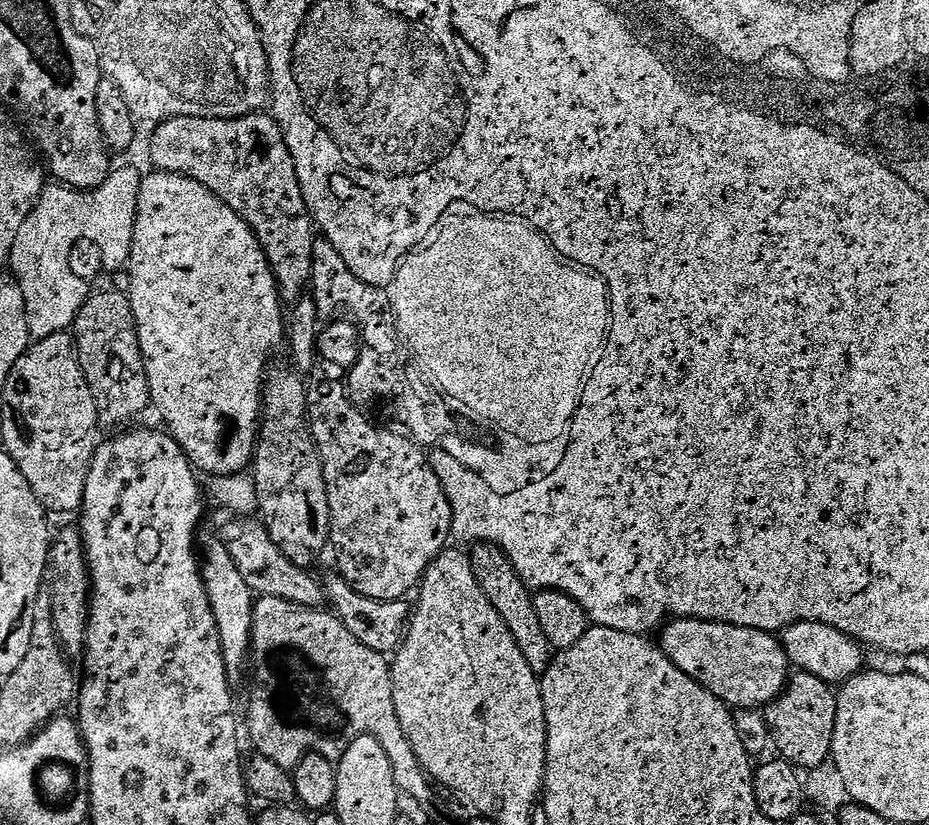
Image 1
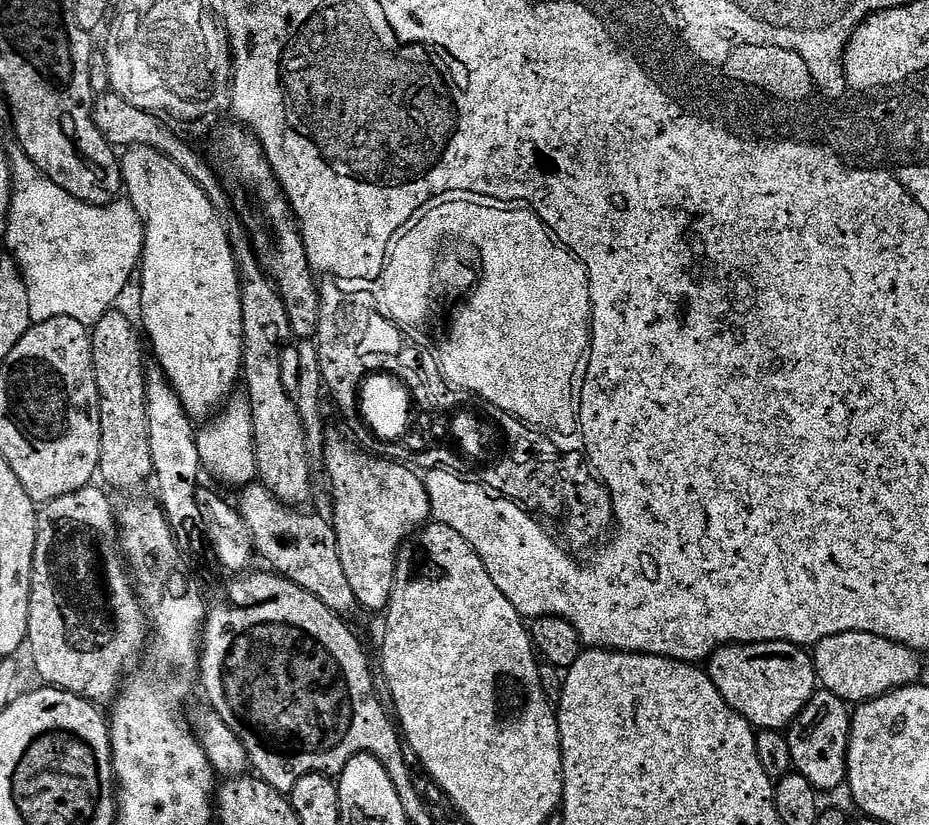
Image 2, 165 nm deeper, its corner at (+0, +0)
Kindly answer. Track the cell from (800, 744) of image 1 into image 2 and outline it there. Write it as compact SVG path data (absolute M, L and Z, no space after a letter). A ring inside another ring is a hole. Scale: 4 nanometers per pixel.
M817 690L787 729L791 767L805 776L821 793L839 784L841 787L848 778L848 739L851 729L852 712L849 705L839 700L833 692Z

